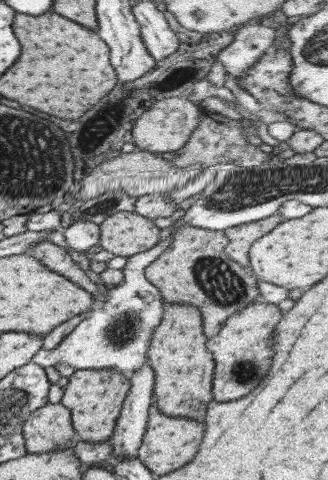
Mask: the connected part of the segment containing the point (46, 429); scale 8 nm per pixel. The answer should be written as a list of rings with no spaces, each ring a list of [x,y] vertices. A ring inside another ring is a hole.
[[[48,401],[23,421],[22,437],[26,452],[29,454],[63,452],[64,449],[74,449],[78,441],[72,429],[70,411],[60,402],[51,404]]]

